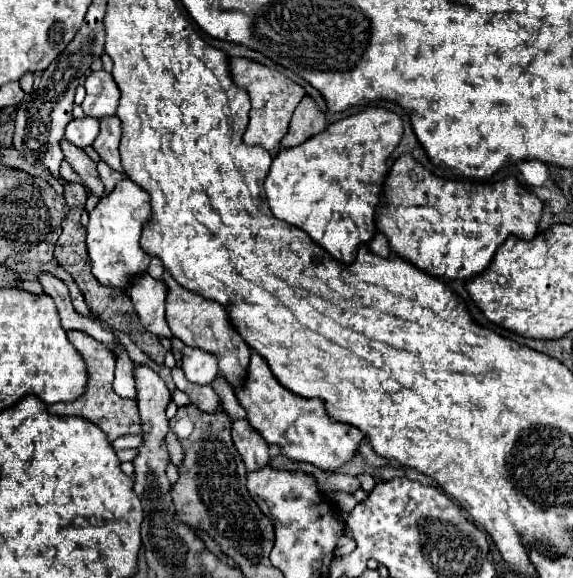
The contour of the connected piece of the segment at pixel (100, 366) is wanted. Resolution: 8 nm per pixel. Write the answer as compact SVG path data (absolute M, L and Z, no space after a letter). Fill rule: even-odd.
M68 331L68 341L76 347L76 351L82 355L84 363L86 363L86 371L88 371L88 383L86 383L86 391L82 397L78 397L76 401L70 403L54 403L48 405L48 413L50 415L78 415L84 417L88 421L92 421L94 425L98 425L106 439L112 443L114 439L128 435L128 433L136 433L142 435L142 427L140 427L140 415L138 415L138 407L136 401L132 399L122 399L114 393L112 389L112 381L114 381L114 353L110 353L110 349L106 349L106 345L90 339L90 335L82 335L82 331Z

